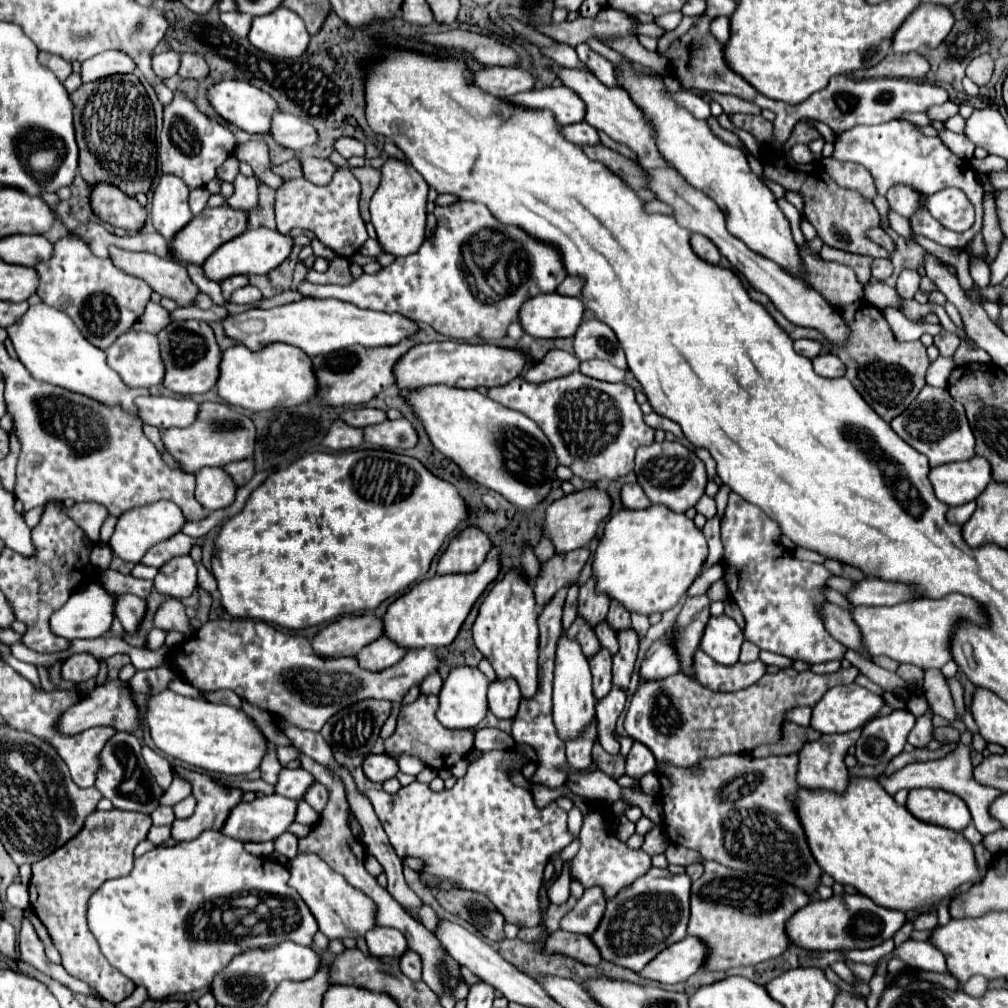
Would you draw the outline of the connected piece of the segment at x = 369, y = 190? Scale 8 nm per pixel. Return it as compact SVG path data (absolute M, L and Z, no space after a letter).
M361 166L361 168L351 168L351 174L359 180L361 184L361 218L365 222L369 222L369 200L373 196L373 192L377 190L379 186L379 180L381 180L381 172L377 168L371 168L371 166Z

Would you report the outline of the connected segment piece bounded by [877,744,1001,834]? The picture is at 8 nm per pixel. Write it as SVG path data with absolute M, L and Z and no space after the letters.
M959 744L957 750L945 758L939 758L939 760L933 760L933 762L913 762L913 764L907 764L905 768L893 772L891 776L887 774L879 774L877 780L879 784L891 794L895 796L899 790L907 788L939 788L939 790L945 790L945 792L953 792L955 796L961 796L963 802L967 804L971 816L973 816L973 824L975 828L981 832L981 834L991 834L997 830L997 822L993 822L989 818L989 802L993 802L993 798L997 798L997 794L1001 794L999 790L993 790L989 786L981 786L973 780L971 776L971 770L973 770L973 764L971 764L971 758L969 758L969 748Z

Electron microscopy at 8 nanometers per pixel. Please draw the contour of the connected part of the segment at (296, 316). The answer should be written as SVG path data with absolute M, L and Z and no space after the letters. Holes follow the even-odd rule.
M303 298L299 302L291 302L271 310L253 308L243 314L229 314L223 326L227 336L235 338L237 342L243 342L251 350L259 350L263 344L269 342L287 342L291 346L301 348L307 356L329 354L333 350L341 350L353 344L361 344L365 348L395 346L401 340L415 338L421 332L419 324L403 314L363 310L351 302L343 302L337 298ZM251 318L263 322L263 328L259 332L245 332L245 322L251 322Z

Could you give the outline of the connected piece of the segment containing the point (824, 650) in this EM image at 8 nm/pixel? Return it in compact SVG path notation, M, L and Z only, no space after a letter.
M729 494L729 504L725 508L725 514L723 514L723 520L721 520L721 540L723 540L723 558L721 558L721 566L723 566L723 578L725 578L725 584L727 584L727 590L729 590L729 596L737 602L737 606L741 608L743 612L743 618L745 618L745 640L753 642L755 646L759 646L761 650L769 650L769 652L775 652L775 654L785 654L793 660L805 660L809 664L819 664L819 662L827 662L827 660L843 660L843 654L845 654L845 646L841 646L825 628L825 622L823 622L823 616L821 616L821 608L827 604L827 598L823 594L823 590L827 588L827 580L833 576L823 564L813 564L813 562L805 562L805 560L799 560L793 556L793 552L789 548L785 548L779 538L781 538L781 528L777 522L773 522L761 508L745 502L745 498L741 498L739 494Z

